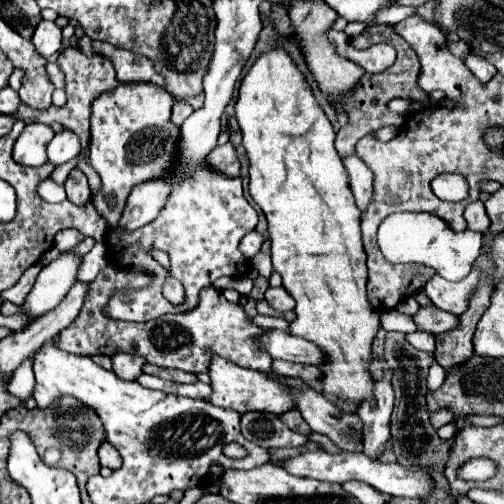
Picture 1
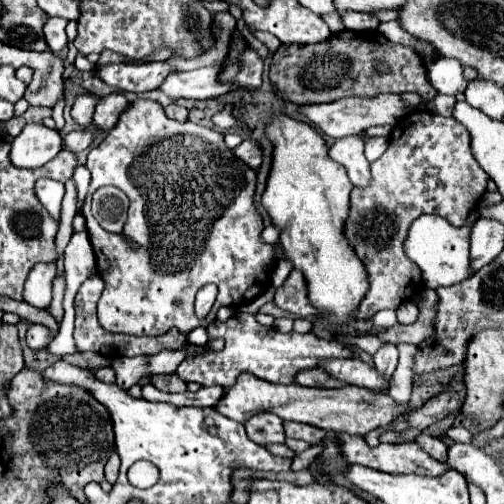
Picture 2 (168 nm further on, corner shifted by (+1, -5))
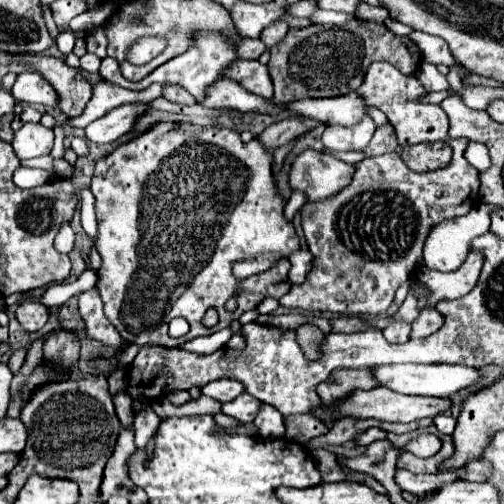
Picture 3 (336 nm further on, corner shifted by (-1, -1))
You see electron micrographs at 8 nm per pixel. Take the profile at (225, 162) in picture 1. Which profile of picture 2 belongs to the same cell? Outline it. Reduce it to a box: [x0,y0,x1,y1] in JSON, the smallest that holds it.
[234,139,262,169]

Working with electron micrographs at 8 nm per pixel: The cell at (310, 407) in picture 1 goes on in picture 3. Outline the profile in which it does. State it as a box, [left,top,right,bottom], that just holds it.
[394,467,462,495]

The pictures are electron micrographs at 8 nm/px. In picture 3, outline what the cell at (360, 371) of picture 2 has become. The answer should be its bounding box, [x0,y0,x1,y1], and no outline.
[372,365,478,397]

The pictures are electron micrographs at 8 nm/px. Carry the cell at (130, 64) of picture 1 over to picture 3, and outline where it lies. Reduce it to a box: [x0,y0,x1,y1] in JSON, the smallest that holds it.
[224,59,274,99]

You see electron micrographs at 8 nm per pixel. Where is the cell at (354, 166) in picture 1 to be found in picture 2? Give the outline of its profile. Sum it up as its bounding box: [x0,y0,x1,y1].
[328,135,370,187]

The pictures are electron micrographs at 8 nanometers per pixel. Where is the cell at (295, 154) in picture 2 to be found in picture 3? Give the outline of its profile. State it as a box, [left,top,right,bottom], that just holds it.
[290,149,354,203]

